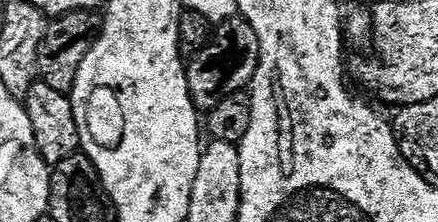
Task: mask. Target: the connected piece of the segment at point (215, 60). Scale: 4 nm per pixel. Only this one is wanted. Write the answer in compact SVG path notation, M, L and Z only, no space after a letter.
M242 18L223 21L214 29L213 35L201 51L186 61L187 81L191 101L200 113L210 113L226 97L244 91L255 77L259 65L259 43L253 26Z

